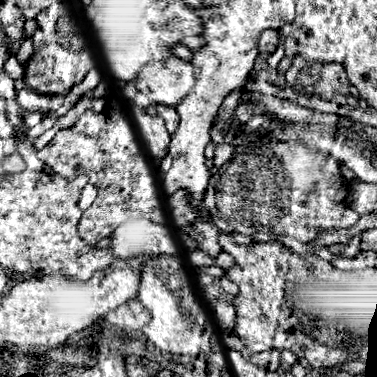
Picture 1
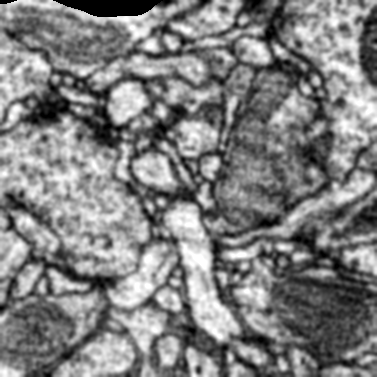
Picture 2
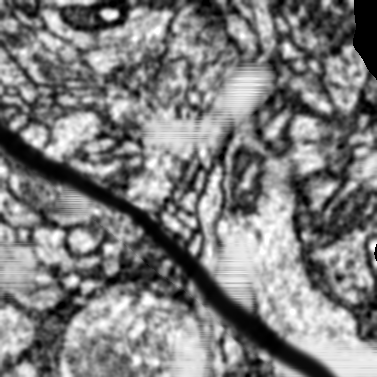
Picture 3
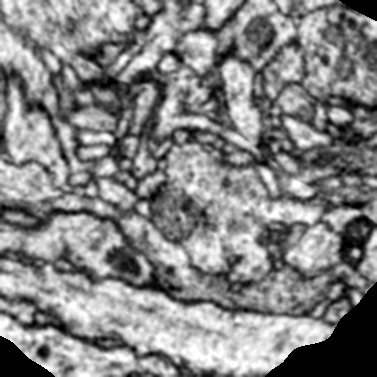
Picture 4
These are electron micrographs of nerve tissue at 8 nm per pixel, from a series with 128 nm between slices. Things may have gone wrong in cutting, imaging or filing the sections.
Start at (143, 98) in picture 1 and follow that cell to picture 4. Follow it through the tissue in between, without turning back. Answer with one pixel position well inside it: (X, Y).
(237, 79)

